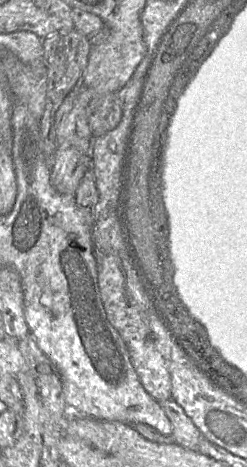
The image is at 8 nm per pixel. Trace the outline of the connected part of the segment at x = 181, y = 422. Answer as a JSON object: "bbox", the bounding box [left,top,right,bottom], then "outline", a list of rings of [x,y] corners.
{"bbox":[158,399,205,451],"outline":[[[174,399],[158,402],[171,422],[174,443],[189,450],[197,451],[200,439],[205,437],[185,414],[182,407]]]}

